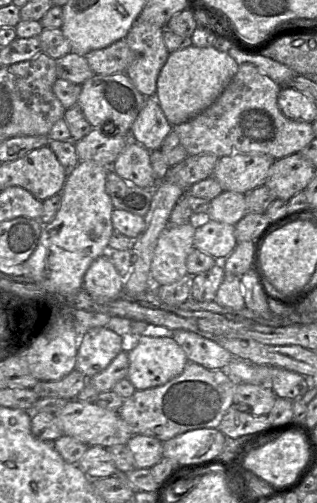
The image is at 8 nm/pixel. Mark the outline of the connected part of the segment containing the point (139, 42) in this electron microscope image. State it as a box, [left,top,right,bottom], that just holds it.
[125,17,170,97]

